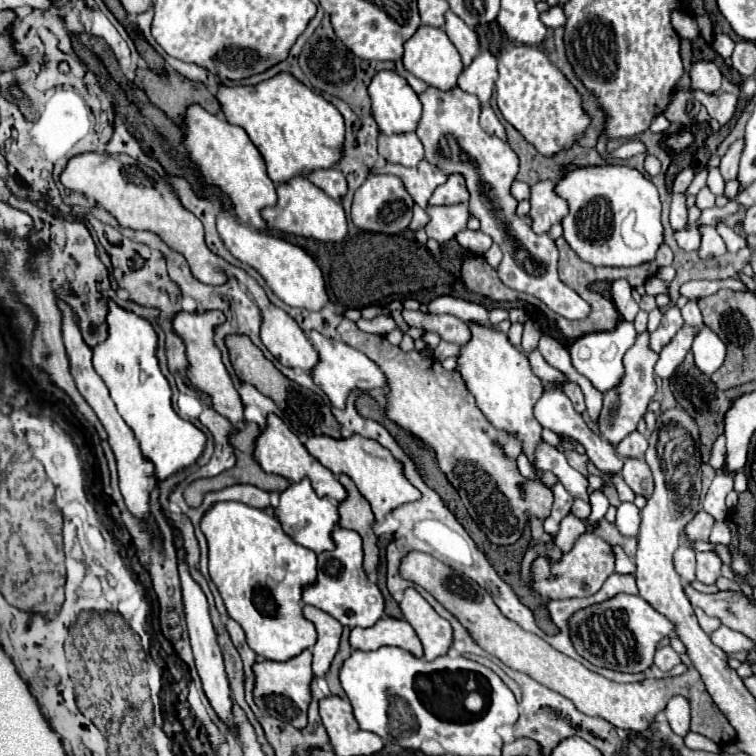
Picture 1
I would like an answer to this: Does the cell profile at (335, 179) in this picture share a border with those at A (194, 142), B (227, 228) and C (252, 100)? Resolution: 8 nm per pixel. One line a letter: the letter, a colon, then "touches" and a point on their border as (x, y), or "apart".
A: apart
B: apart
C: touches (320, 168)

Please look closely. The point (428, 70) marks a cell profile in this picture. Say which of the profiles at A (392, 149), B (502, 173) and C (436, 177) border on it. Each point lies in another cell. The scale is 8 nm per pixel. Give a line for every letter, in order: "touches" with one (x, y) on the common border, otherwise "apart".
A: apart
B: touches (440, 88)
C: apart

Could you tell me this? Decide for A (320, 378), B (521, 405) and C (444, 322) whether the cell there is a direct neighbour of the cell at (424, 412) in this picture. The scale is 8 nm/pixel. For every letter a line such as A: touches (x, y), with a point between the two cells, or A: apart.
A: touches (366, 356)
B: touches (484, 413)
C: apart

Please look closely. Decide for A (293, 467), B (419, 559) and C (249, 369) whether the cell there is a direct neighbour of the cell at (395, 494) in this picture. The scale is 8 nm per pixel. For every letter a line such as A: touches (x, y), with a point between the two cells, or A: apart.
A: touches (316, 459)
B: apart
C: touches (323, 434)

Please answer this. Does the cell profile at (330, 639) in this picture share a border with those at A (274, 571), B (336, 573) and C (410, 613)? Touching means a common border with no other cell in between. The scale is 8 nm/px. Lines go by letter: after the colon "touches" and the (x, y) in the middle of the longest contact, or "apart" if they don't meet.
A: touches (312, 624)
B: touches (325, 612)
C: apart

